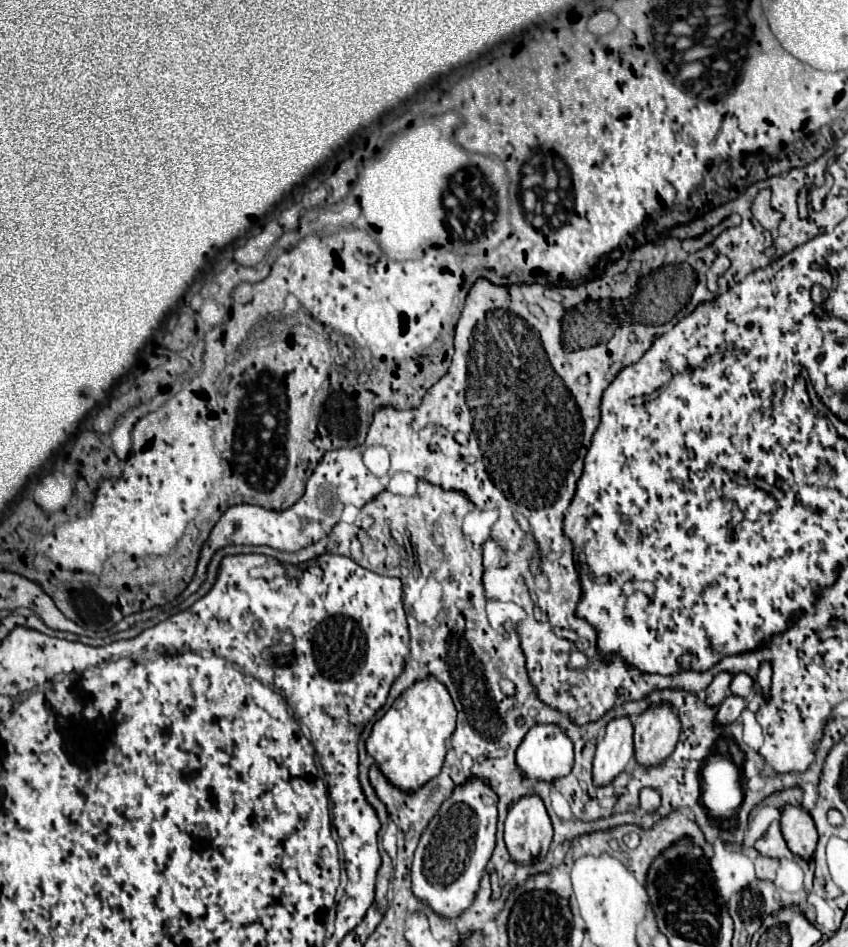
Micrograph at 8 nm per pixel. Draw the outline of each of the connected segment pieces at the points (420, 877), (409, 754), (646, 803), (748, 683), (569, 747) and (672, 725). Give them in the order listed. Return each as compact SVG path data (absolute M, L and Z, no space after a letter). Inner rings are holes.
M481 778L467 780L441 804L431 824L425 828L415 850L411 880L413 894L429 904L439 916L453 918L471 906L479 880L495 848L497 794Z
M429 676L425 680L417 680L417 684L409 686L385 712L383 718L379 718L367 738L367 752L375 758L375 762L381 766L383 774L401 790L413 792L421 788L427 780L435 778L441 772L443 760L445 760L445 740L455 730L455 718L457 710L453 706L453 700L445 688L443 682L439 682L435 676Z
M645 788L641 792L641 808L647 812L655 812L659 808L659 802L661 802L659 794L651 794L651 792L653 792L651 788Z
M745 672L735 674L735 678L731 682L731 692L737 694L737 696L743 696L743 698L753 696L753 692L755 692L753 690L753 678L749 674L745 674Z
M535 724L517 748L517 766L529 780L555 780L567 776L573 766L573 742L557 724Z
M669 702L653 704L631 718L635 728L635 758L643 766L661 764L675 748L681 732L677 712Z

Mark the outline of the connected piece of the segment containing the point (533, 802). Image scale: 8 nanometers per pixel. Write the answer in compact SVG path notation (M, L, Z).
M537 794L517 800L505 820L505 844L517 862L533 862L547 854L553 826L545 802Z

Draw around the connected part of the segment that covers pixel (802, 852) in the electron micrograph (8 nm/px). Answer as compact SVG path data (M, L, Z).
M783 806L781 810L781 830L789 850L805 860L811 858L817 844L817 830L815 822L809 812L801 806Z

